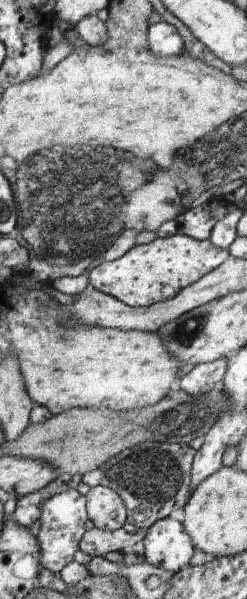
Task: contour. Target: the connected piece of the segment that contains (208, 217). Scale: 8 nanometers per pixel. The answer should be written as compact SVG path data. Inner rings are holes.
M223 199L187 208L176 218L165 222L157 232L160 237L184 234L200 241L208 240L216 223L226 218L228 208L229 204Z

